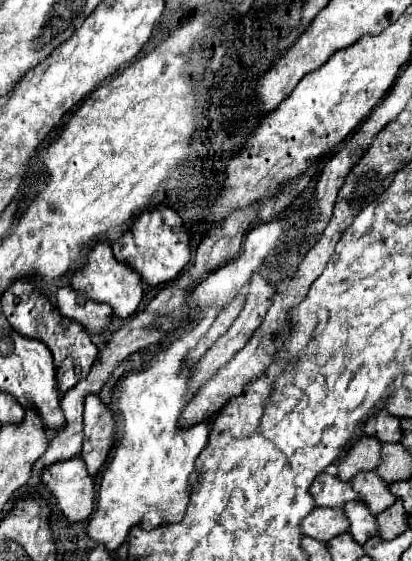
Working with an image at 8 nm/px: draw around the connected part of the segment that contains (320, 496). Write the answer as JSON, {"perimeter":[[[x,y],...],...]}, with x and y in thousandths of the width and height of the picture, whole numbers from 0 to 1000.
{"perimeter":[[[779,841],[750,877],[760,881],[765,902],[799,902],[799,906],[828,906],[837,895],[852,891],[871,891],[871,881],[857,873],[857,866],[847,859],[823,856],[818,848],[803,848],[794,841]]]}

